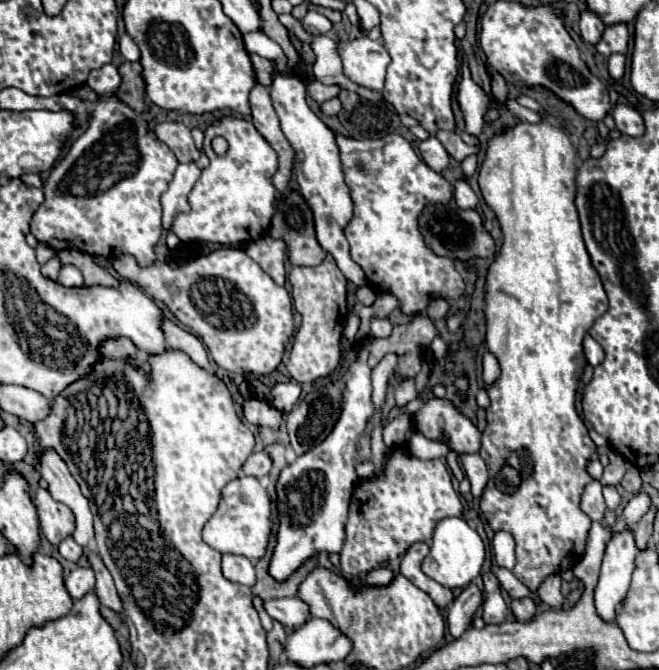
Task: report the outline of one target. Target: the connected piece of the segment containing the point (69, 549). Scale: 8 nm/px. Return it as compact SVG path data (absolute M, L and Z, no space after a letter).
M67 537L67 539L59 545L59 553L61 553L67 561L77 563L77 561L81 559L81 555L83 555L83 547L77 545L77 543L73 541L73 537Z

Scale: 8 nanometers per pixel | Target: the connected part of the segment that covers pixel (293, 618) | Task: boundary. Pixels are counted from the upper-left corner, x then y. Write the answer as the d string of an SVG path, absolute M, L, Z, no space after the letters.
M299 597L265 601L265 611L285 627L301 627L309 619L309 605Z

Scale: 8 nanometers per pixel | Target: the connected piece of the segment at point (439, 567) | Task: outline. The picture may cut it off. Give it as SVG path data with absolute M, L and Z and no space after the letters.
M447 517L441 519L435 527L431 551L423 561L423 571L447 589L463 589L481 575L483 561L485 561L485 547L477 531L471 529L461 517Z

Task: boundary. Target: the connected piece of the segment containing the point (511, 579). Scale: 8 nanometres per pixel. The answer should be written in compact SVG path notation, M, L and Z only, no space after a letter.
M493 565L491 567L491 571L497 575L497 579L499 579L499 583L505 587L505 591L511 595L511 597L531 597L533 601L537 601L539 597L535 595L535 593L531 593L511 571L507 571L507 569L501 569L501 567L497 567L497 565Z

